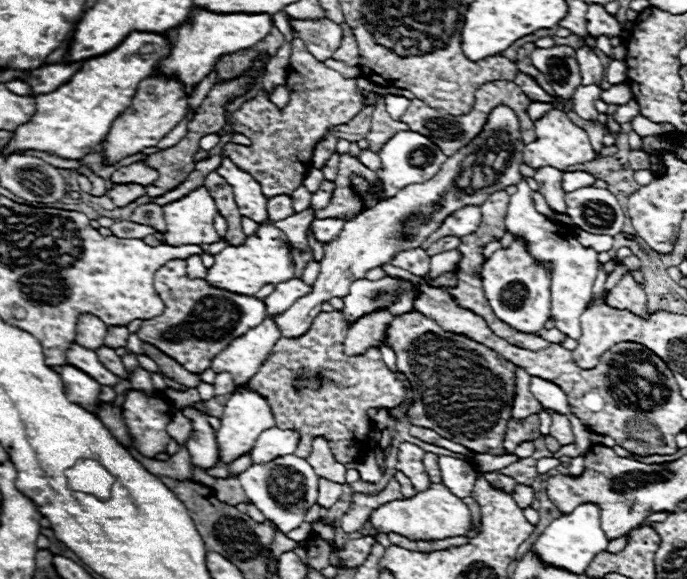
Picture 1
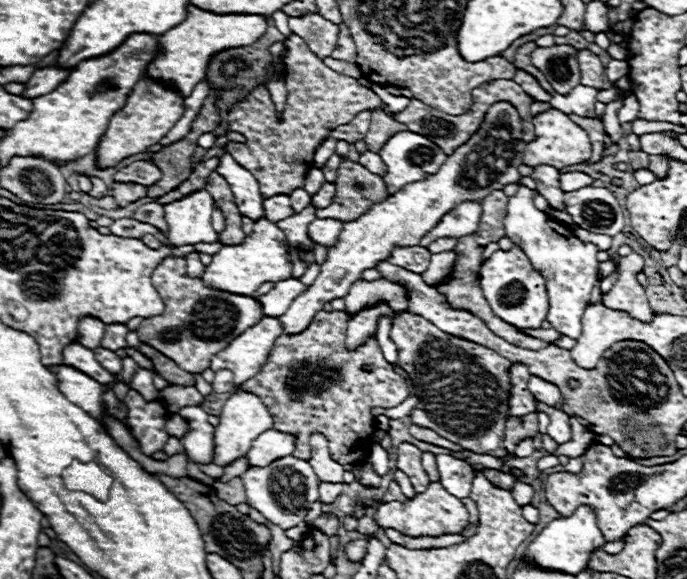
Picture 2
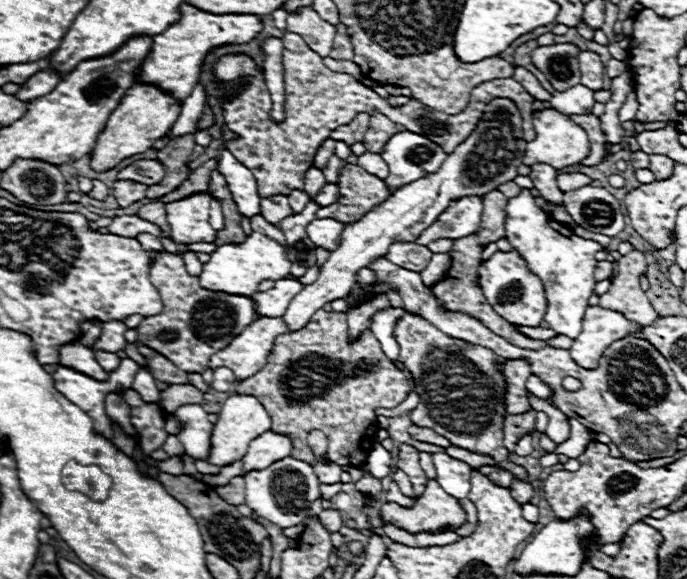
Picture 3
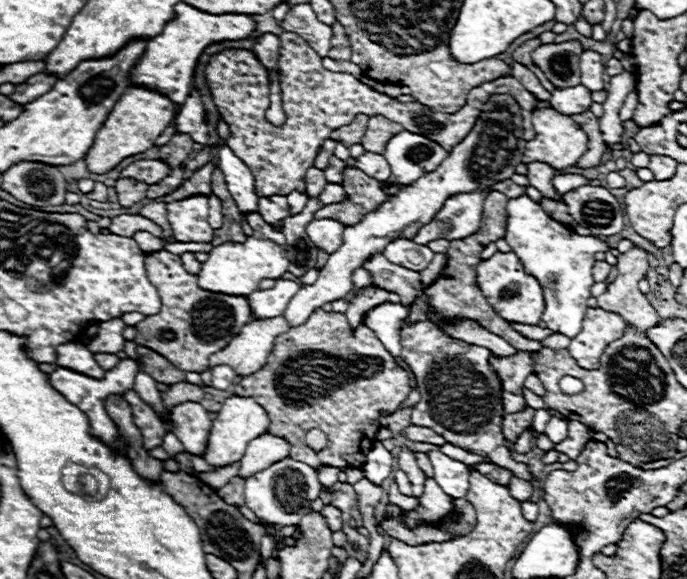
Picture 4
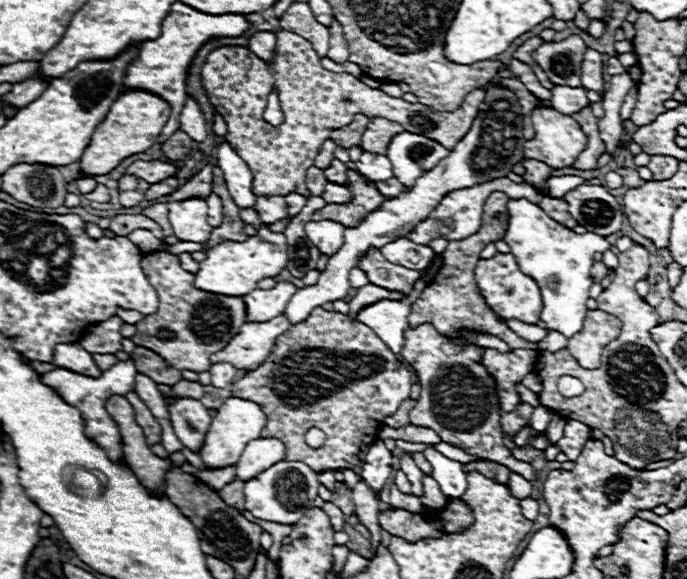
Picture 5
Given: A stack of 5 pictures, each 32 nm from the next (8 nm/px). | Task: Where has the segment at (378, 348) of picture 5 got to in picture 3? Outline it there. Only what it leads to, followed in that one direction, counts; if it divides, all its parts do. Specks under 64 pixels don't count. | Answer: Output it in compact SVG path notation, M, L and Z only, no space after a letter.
M318 310L312 314L308 326L280 334L280 338L274 342L272 354L268 356L268 364L252 378L238 382L234 390L236 394L252 394L260 398L260 404L272 418L270 430L276 430L276 434L288 434L288 438L292 438L292 458L308 464L314 462L314 456L310 456L310 446L306 444L306 434L316 428L328 436L328 462L338 466L362 466L374 444L370 438L374 438L378 430L378 426L374 426L376 408L396 408L410 394L410 380L392 360L388 360L380 342L370 330L364 330L358 340L350 340L344 312Z

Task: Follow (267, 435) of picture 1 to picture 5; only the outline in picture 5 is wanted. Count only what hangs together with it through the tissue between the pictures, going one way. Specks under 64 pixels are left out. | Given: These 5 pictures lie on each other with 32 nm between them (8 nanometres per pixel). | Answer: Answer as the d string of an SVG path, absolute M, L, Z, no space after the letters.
M258 438L248 442L244 454L240 454L236 462L236 480L246 482L260 474L260 470L268 470L268 466L280 462L284 458L284 444L276 438Z

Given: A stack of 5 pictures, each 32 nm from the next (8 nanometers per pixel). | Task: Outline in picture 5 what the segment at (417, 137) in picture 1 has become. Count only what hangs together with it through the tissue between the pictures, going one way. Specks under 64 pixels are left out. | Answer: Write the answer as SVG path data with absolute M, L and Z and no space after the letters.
M412 132L396 134L386 152L392 162L392 172L404 184L404 188L412 188L424 172L432 170L432 166L436 166L448 154L450 152L440 146L440 142Z

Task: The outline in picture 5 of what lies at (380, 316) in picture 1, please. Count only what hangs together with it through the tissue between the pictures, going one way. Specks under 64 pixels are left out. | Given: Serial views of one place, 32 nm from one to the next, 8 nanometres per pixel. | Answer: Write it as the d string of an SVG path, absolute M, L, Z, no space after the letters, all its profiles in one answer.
M366 284L358 290L358 294L348 302L350 304L350 318L356 318L356 312L362 308L362 306L368 306L368 304L374 304L382 298L388 298L390 296L390 290L386 288L380 288L376 284Z

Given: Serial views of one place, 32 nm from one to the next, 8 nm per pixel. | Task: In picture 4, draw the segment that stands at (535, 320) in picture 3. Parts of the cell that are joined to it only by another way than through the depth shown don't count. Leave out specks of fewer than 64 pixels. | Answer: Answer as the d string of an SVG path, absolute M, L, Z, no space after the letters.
M496 252L488 260L480 260L476 266L476 282L488 300L488 304L508 322L522 322L536 326L544 312L544 296L538 280L524 272L514 252Z

